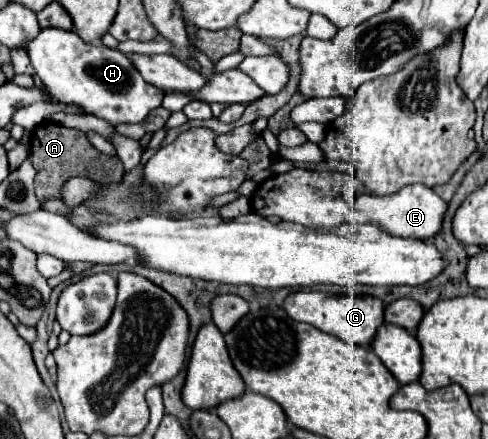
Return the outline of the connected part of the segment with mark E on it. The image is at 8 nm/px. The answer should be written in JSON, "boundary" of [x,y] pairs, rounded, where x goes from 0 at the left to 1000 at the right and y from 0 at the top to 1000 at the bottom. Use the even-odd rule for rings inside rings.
{"boundary":[[[863,419],[830,424],[814,442],[801,442],[801,446],[781,446],[781,451],[777,446],[744,446],[744,456],[752,460],[752,469],[760,469],[768,510],[785,515],[793,528],[801,528],[809,538],[863,542],[863,547],[879,547],[904,528],[908,492],[920,469],[883,428],[863,424]]]}

